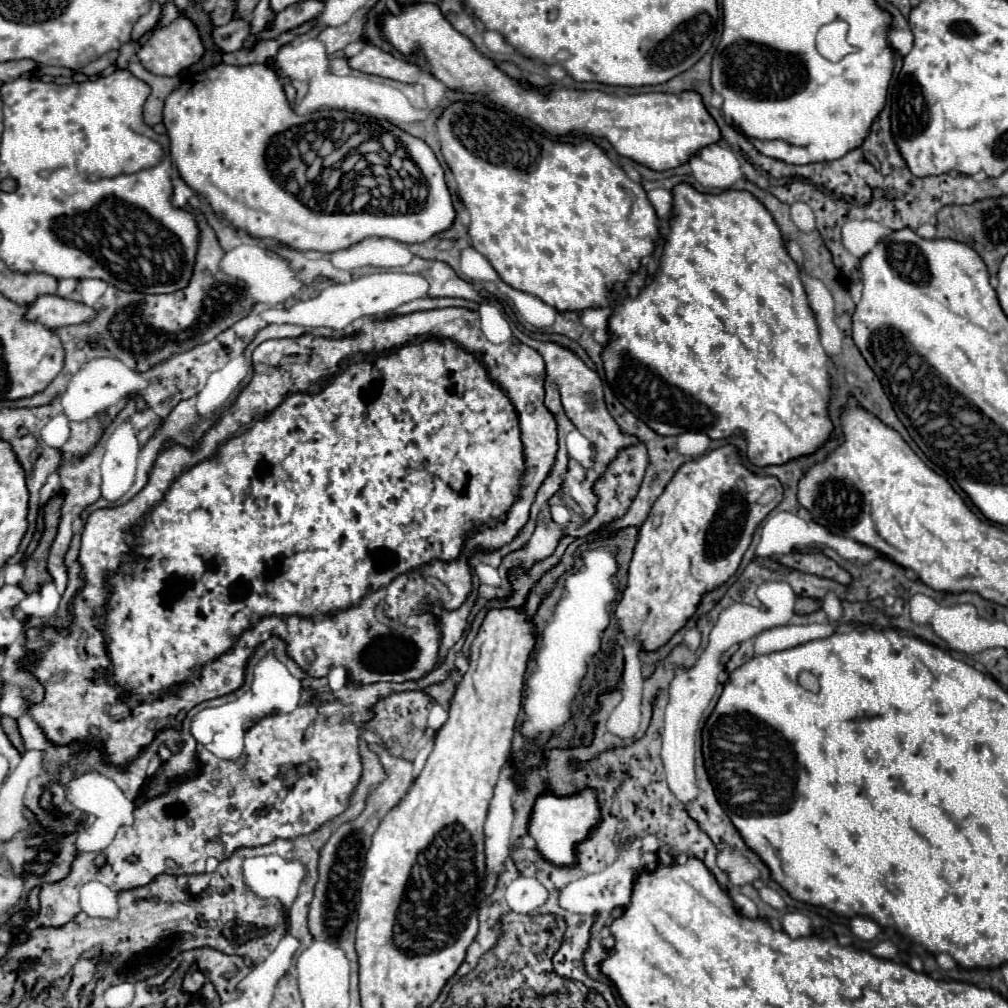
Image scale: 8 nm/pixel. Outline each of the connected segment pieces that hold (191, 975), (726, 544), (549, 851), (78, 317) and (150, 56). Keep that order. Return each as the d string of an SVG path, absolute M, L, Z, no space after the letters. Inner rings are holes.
M193 965L193 969L189 969L189 973L187 973L185 979L183 979L183 991L195 995L195 993L199 993L199 989L203 987L203 983L205 983L203 973L197 969L197 965Z
M725 445L683 463L641 525L629 567L627 589L617 603L617 619L627 639L639 635L641 647L655 651L695 613L705 591L723 585L751 545L753 529L783 499L777 477L757 475L743 465L741 453Z
M587 787L573 795L555 795L551 791L543 791L531 809L527 833L535 839L535 849L541 853L543 859L553 863L555 867L573 867L577 863L577 845L583 843L593 827L601 823L601 809L597 803L597 791Z
M41 297L41 301L37 301L37 305L29 305L27 307L27 319L31 321L39 321L49 329L59 329L59 327L67 327L67 325L77 325L77 323L85 323L91 321L95 317L95 309L73 301L73 299L63 299L63 297Z
M177 17L173 23L153 31L153 35L137 49L137 57L147 71L155 75L173 77L203 57L203 43L193 23L187 17Z

